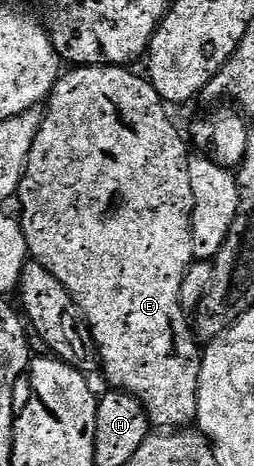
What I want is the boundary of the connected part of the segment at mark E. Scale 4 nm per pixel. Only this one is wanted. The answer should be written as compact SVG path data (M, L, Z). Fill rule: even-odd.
M77 66L61 73L53 88L50 97L47 99L46 107L43 111L44 123L40 126L38 136L34 140L34 148L30 148L30 156L28 163L24 169L24 175L20 181L20 189L18 191L18 203L20 202L19 213L22 215L22 225L24 228L24 235L28 241L28 253L31 261L42 264L42 268L46 268L46 272L53 274L60 283L72 293L72 299L78 304L80 311L84 313L84 319L88 321L88 327L92 330L92 335L96 341L96 347L100 353L100 370L104 378L109 383L107 384L113 390L125 390L126 393L132 394L138 401L144 405L144 410L148 414L148 421L156 428L188 428L195 423L196 409L198 408L198 388L200 387L200 359L202 357L202 346L198 341L195 333L193 323L190 321L189 315L182 308L180 303L180 293L182 292L182 280L186 276L186 272L193 264L194 244L192 243L192 193L190 192L190 172L188 171L188 159L190 157L190 146L184 138L180 135L180 130L174 123L168 119L166 111L166 104L158 96L158 92L153 88L152 83L148 81L147 77L136 74L131 74L131 69L122 66Z

